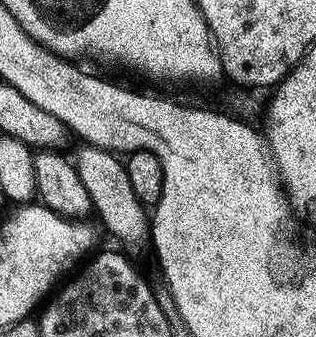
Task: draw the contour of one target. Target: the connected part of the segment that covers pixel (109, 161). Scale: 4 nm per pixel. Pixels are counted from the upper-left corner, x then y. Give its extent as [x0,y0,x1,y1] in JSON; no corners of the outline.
[73,144,151,246]

